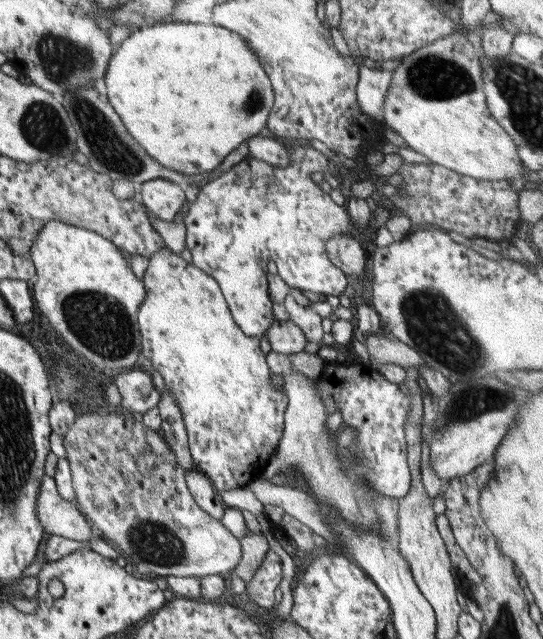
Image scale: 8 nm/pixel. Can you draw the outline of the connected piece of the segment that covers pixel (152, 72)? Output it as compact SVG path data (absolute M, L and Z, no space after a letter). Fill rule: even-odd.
M161 22L154 25L145 25L139 29L135 28L133 32L125 38L121 46L113 52L113 57L107 65L107 73L103 76L103 83L107 88L107 98L113 104L115 112L121 116L123 124L127 126L127 132L131 134L136 142L139 142L149 156L153 156L160 165L166 166L171 170L182 172L188 175L203 174L214 171L220 164L231 154L233 150L239 148L239 145L245 140L258 135L263 128L267 127L267 119L269 112L274 107L275 98L273 98L273 86L269 82L263 66L259 64L259 60L253 54L253 47L240 34L215 26L214 24L195 24L184 22Z

